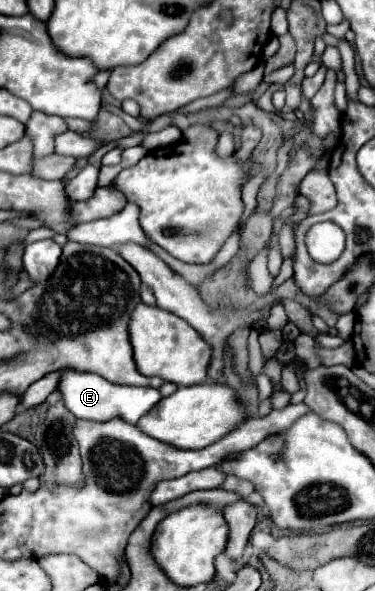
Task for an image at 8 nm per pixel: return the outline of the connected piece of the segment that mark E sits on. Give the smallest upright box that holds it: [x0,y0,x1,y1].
[58,370,162,424]

